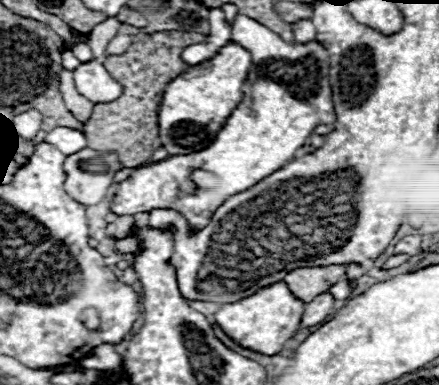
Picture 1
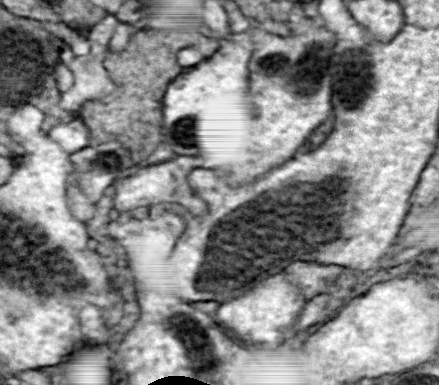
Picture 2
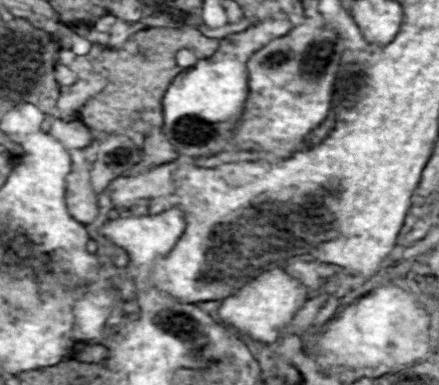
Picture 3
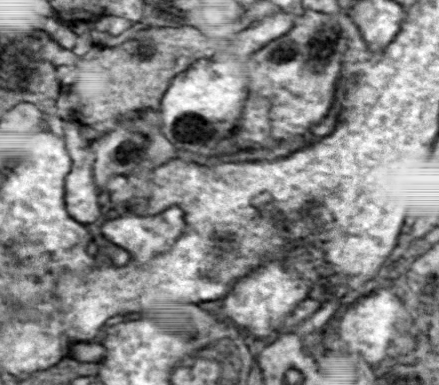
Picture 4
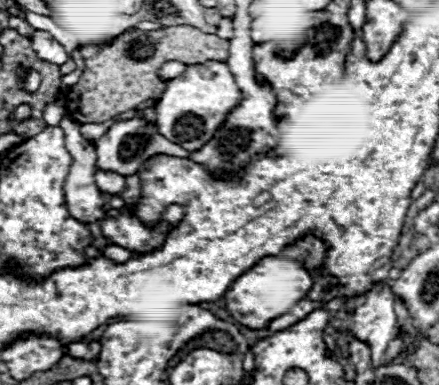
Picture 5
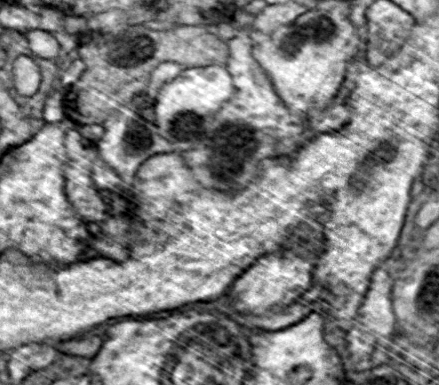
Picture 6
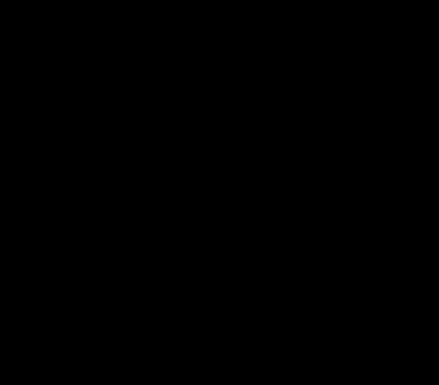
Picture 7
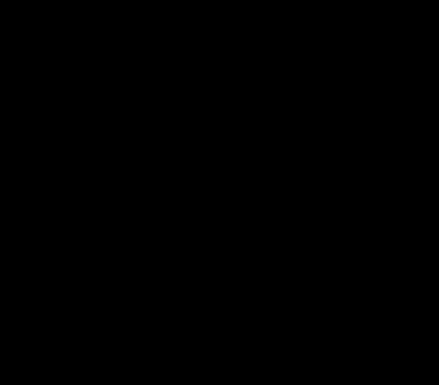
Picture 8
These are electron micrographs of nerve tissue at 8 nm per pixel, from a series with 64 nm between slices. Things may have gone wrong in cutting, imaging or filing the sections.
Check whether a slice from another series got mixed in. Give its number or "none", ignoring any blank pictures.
none

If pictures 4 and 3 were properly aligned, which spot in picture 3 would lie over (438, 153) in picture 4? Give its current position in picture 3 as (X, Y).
(438, 153)

